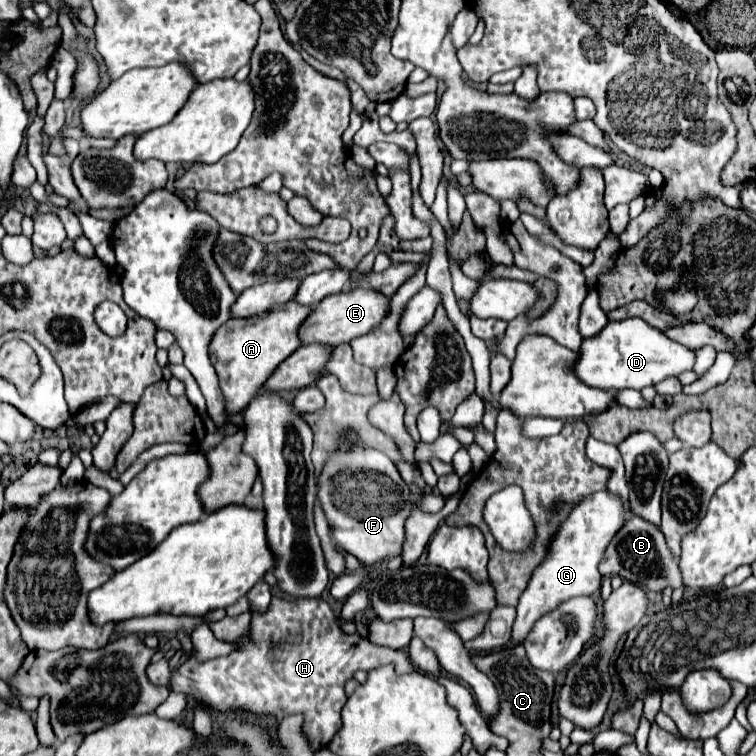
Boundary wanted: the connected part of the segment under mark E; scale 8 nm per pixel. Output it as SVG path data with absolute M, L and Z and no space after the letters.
M357 288L357 290L347 290L339 294L331 294L323 298L311 314L305 318L305 322L299 326L297 334L303 346L307 344L323 344L323 346L339 346L345 342L351 342L357 336L367 334L373 326L385 318L385 312L389 310L387 298L381 296L381 292L371 290L371 288Z

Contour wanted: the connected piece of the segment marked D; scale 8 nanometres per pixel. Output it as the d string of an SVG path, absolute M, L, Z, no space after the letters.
M627 318L621 322L609 322L599 334L583 338L577 350L577 366L573 370L581 382L593 388L643 390L645 386L659 384L667 376L679 376L681 372L691 370L693 364L695 356L689 348L669 340L661 330L649 326L641 318Z

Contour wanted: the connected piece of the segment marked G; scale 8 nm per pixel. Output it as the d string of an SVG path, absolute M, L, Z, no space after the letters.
M607 490L595 492L587 498L583 498L561 522L557 536L551 538L549 550L543 558L543 562L533 570L531 580L525 588L525 592L519 598L517 604L517 620L513 626L513 644L523 642L523 638L529 634L533 622L547 614L549 610L555 610L561 602L573 596L591 596L601 590L601 574L597 570L599 560L603 558L603 552L611 538L619 532L619 528L629 518L629 508Z

